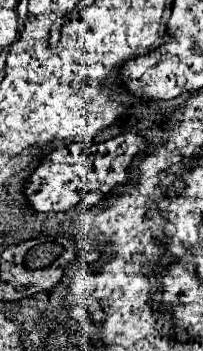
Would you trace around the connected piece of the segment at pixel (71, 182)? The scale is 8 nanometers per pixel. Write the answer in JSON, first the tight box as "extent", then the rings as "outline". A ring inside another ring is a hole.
{"extent":[24,134,146,212],"outline":[[[120,134],[112,140],[92,146],[74,142],[70,146],[58,148],[48,156],[44,156],[38,168],[30,174],[24,186],[24,196],[30,208],[36,212],[66,212],[68,208],[74,208],[76,202],[80,202],[82,192],[90,192],[90,190],[110,192],[114,186],[126,182],[128,166],[132,158],[144,148],[146,148],[146,140],[134,134]]]}

